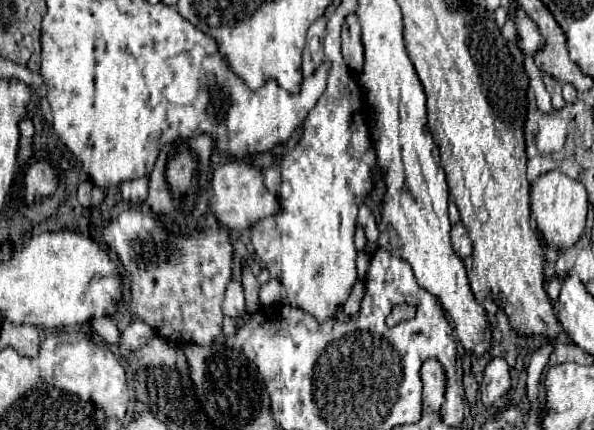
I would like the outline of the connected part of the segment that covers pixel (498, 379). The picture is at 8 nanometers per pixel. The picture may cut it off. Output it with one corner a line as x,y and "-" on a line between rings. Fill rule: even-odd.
493,359
487,369
481,383
481,401
485,407
493,407
495,401
505,397
511,389
511,377
509,377
509,365
503,359

